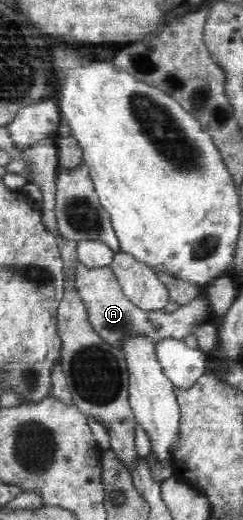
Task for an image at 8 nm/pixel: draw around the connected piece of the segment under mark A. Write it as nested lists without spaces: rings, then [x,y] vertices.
[[[77,262],[76,273],[72,275],[72,285],[79,292],[79,299],[83,300],[87,310],[88,320],[93,331],[97,332],[103,341],[117,348],[121,348],[127,336],[140,336],[141,334],[151,338],[151,343],[157,343],[163,338],[175,338],[183,340],[193,333],[193,327],[208,321],[212,305],[207,295],[202,294],[199,298],[191,300],[173,313],[166,311],[145,311],[137,307],[124,293],[119,285],[115,273],[109,266],[94,268],[87,267]]]

